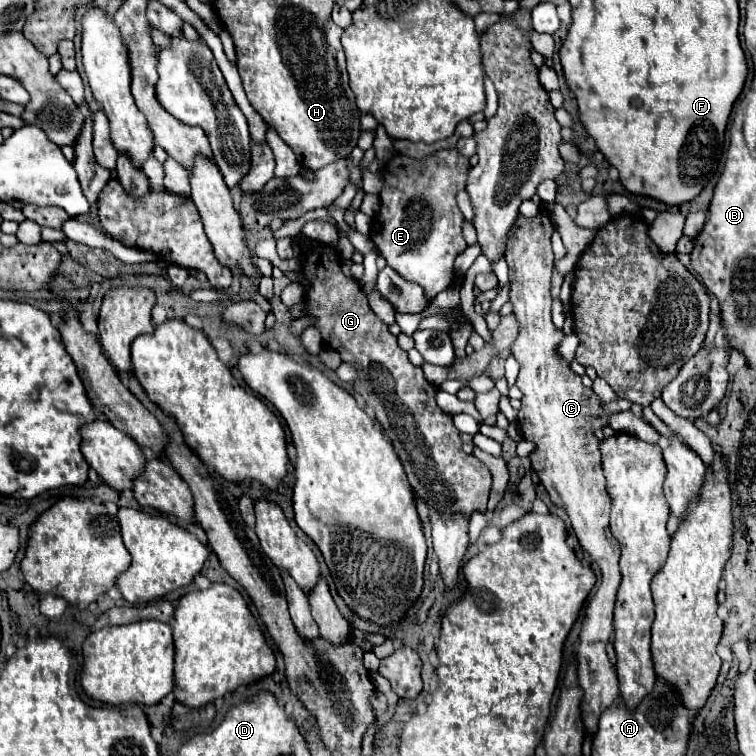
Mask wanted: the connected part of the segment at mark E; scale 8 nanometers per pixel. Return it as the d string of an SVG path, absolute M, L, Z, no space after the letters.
M457 148L439 150L423 160L395 154L383 170L381 212L373 220L371 240L375 240L375 248L387 260L387 266L403 278L419 282L429 298L453 284L453 262L467 248L461 232L465 218L455 194L465 190L469 170L469 158L459 154Z

